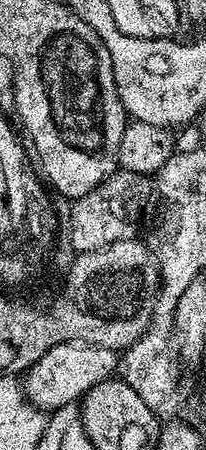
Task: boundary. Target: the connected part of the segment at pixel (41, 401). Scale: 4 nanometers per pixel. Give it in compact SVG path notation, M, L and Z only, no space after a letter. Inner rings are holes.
M86 340L65 341L49 349L31 369L26 370L26 397L43 411L56 411L81 400L90 388L111 378L119 365L120 357L115 350L90 344Z

